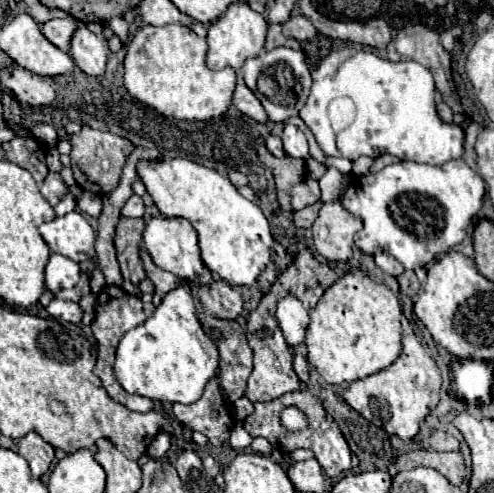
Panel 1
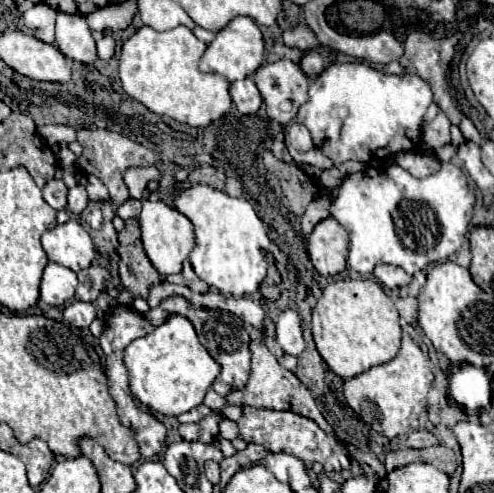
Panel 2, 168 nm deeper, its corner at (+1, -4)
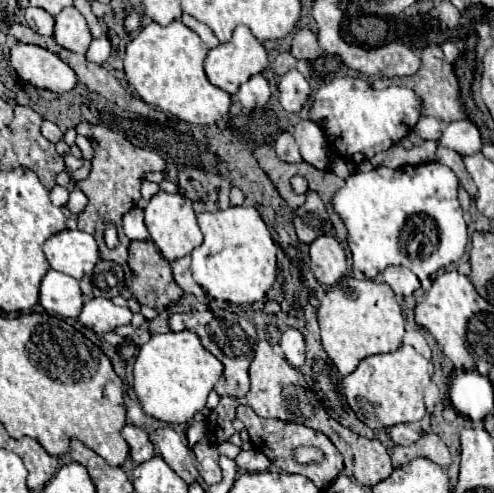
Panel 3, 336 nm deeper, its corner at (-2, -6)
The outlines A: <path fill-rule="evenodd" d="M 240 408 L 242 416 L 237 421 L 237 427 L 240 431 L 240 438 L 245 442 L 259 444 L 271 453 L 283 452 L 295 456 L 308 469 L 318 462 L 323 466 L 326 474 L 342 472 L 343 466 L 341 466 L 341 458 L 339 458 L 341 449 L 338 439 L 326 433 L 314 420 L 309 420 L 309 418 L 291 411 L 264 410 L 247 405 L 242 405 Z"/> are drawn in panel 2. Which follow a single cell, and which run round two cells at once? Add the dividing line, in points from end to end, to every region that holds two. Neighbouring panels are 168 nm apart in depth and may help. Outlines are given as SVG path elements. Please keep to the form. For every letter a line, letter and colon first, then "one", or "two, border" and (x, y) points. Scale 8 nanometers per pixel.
A: one

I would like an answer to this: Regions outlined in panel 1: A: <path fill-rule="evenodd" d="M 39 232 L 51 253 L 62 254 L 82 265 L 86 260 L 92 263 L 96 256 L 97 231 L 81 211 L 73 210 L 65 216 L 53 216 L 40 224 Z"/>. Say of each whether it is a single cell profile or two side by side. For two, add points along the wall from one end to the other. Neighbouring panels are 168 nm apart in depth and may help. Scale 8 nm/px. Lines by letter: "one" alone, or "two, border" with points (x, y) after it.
A: one

